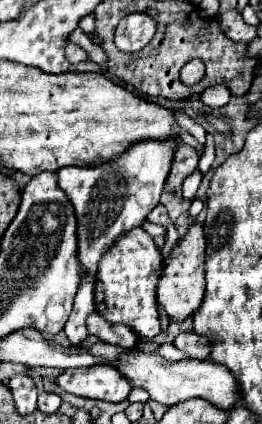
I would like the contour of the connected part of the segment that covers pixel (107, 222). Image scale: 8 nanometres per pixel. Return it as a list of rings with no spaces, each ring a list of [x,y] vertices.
[[[142,139],[130,145],[124,153],[116,155],[114,159],[98,165],[98,167],[66,167],[58,171],[58,183],[62,191],[70,197],[76,215],[78,215],[78,257],[86,269],[82,285],[74,299],[72,315],[64,327],[68,341],[72,347],[82,347],[82,341],[88,337],[86,317],[94,309],[94,279],[98,271],[98,261],[102,253],[114,245],[118,235],[140,227],[146,215],[158,205],[164,183],[168,179],[176,141],[154,141]]]

